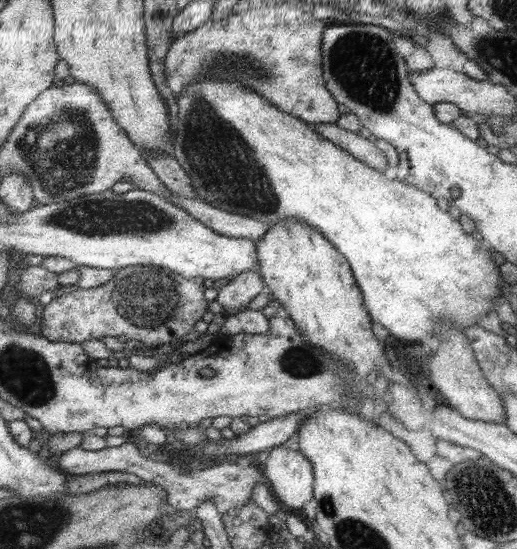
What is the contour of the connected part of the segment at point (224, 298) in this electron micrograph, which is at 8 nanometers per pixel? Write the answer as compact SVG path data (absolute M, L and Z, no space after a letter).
M248 269L236 277L232 277L228 283L217 291L216 302L224 309L240 308L246 306L254 296L260 293L265 284L256 269Z

